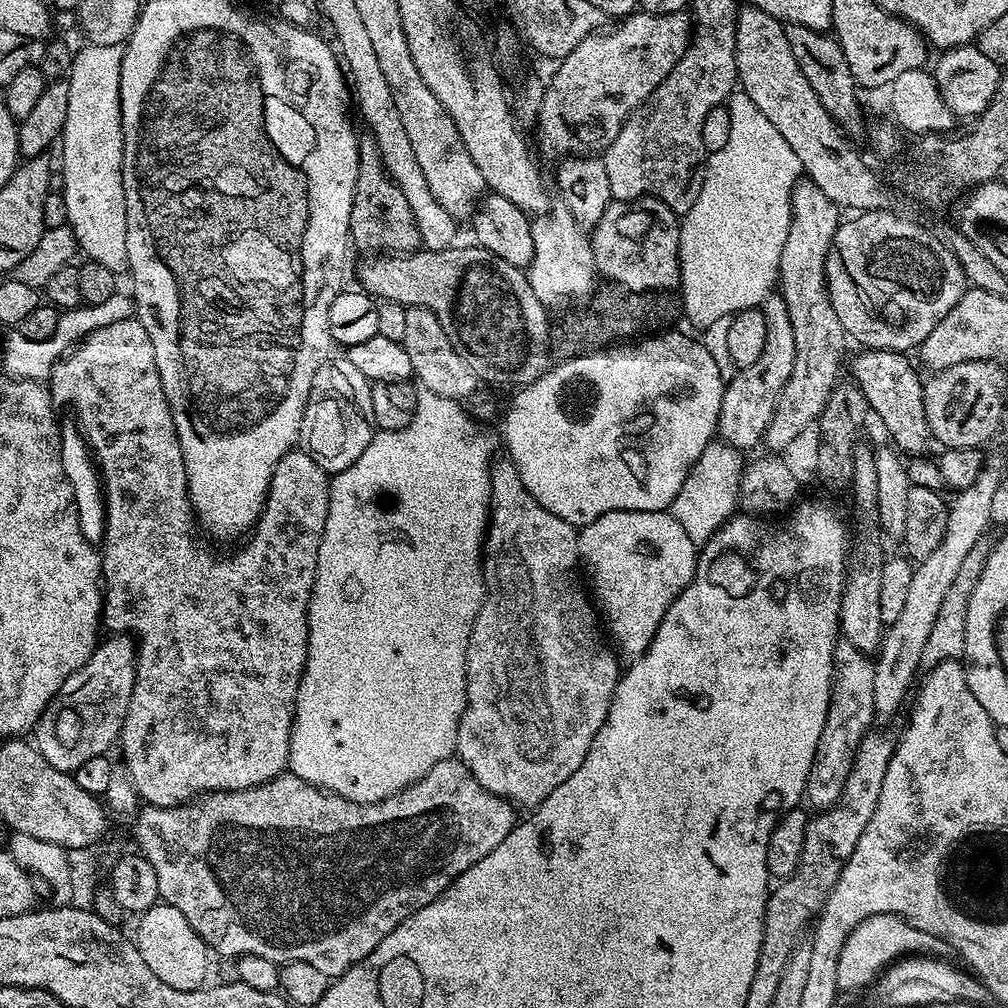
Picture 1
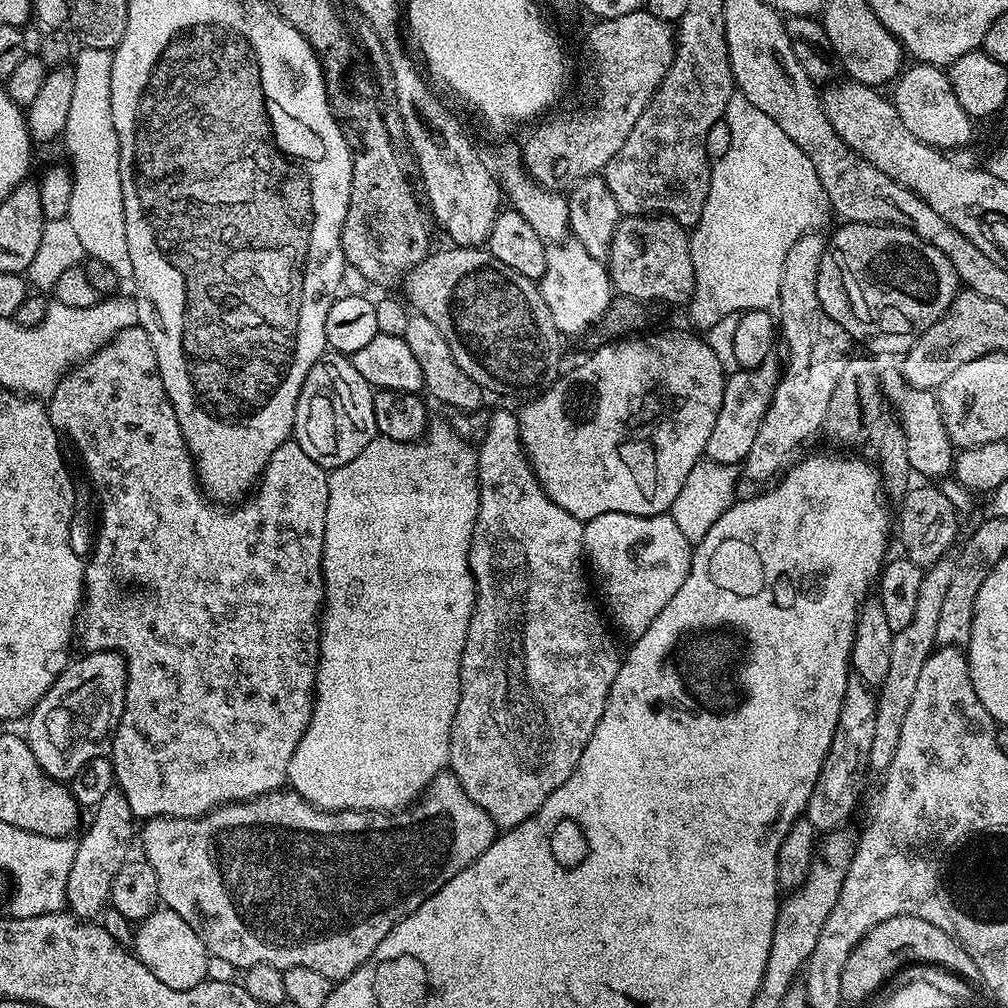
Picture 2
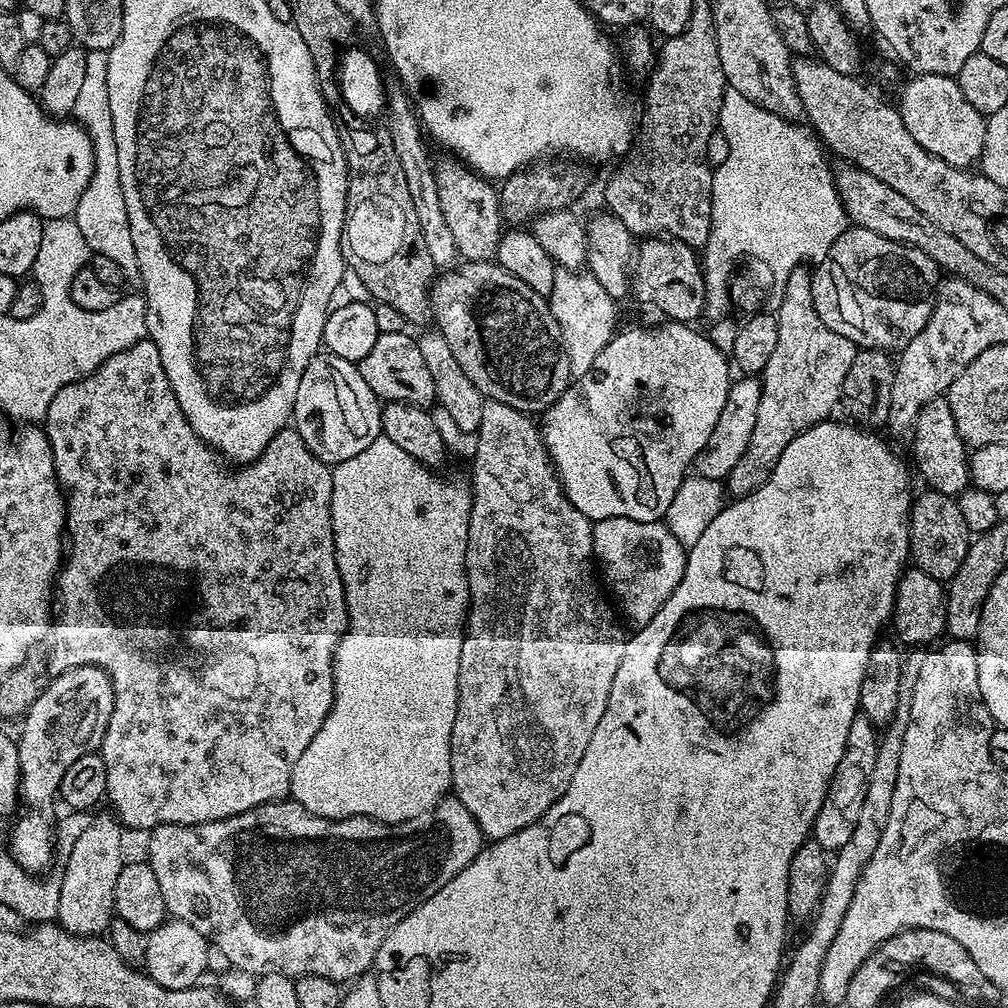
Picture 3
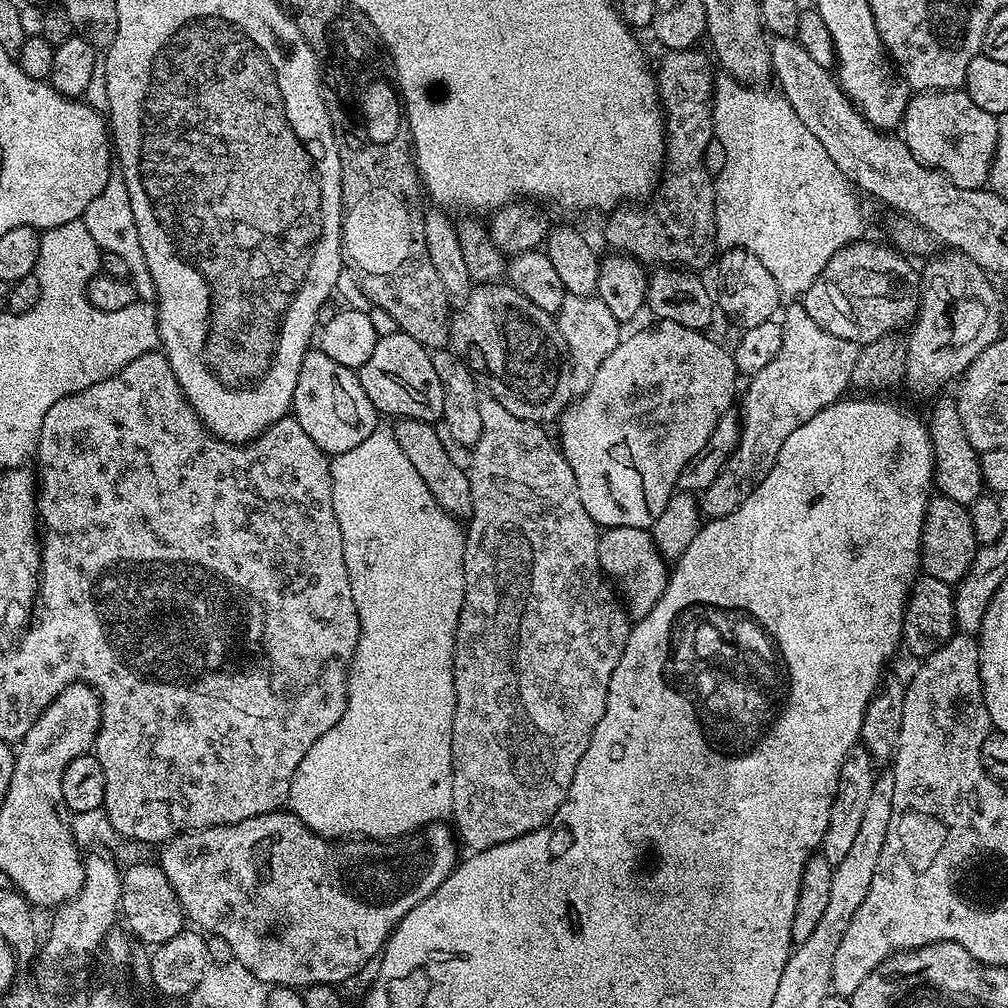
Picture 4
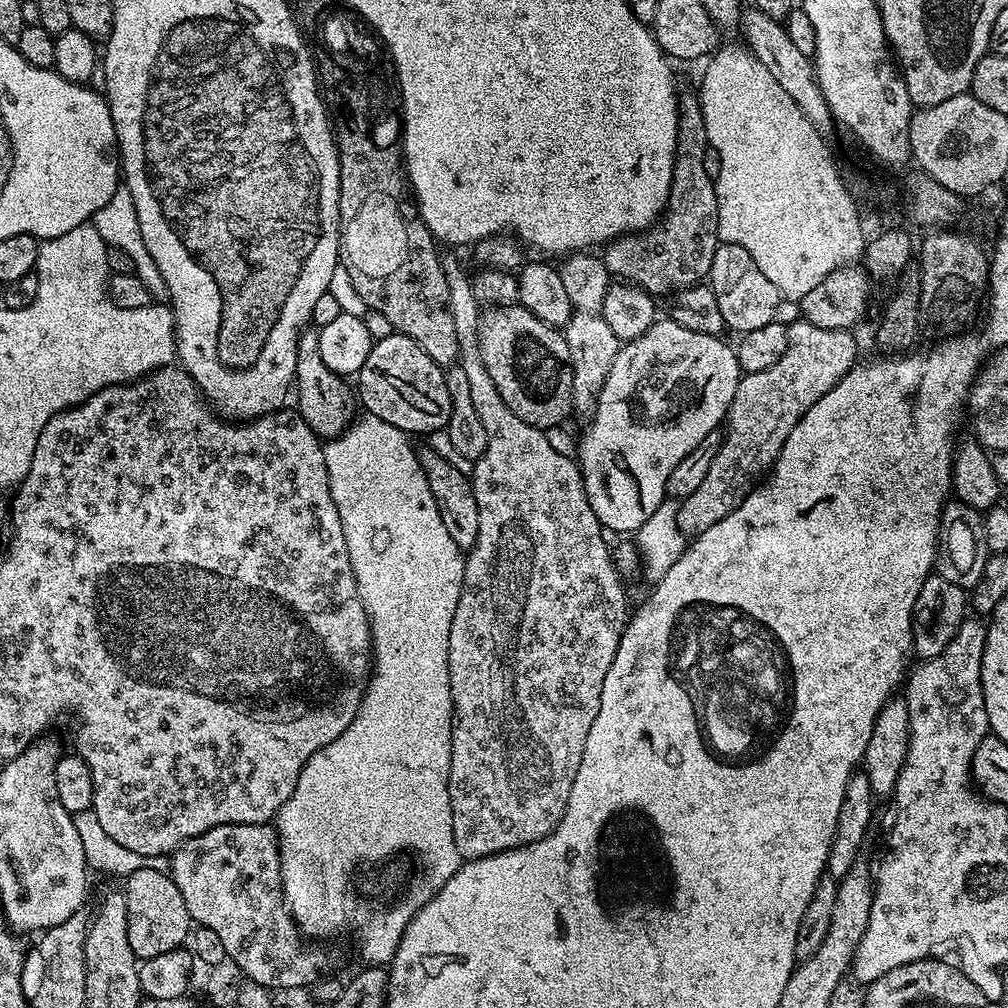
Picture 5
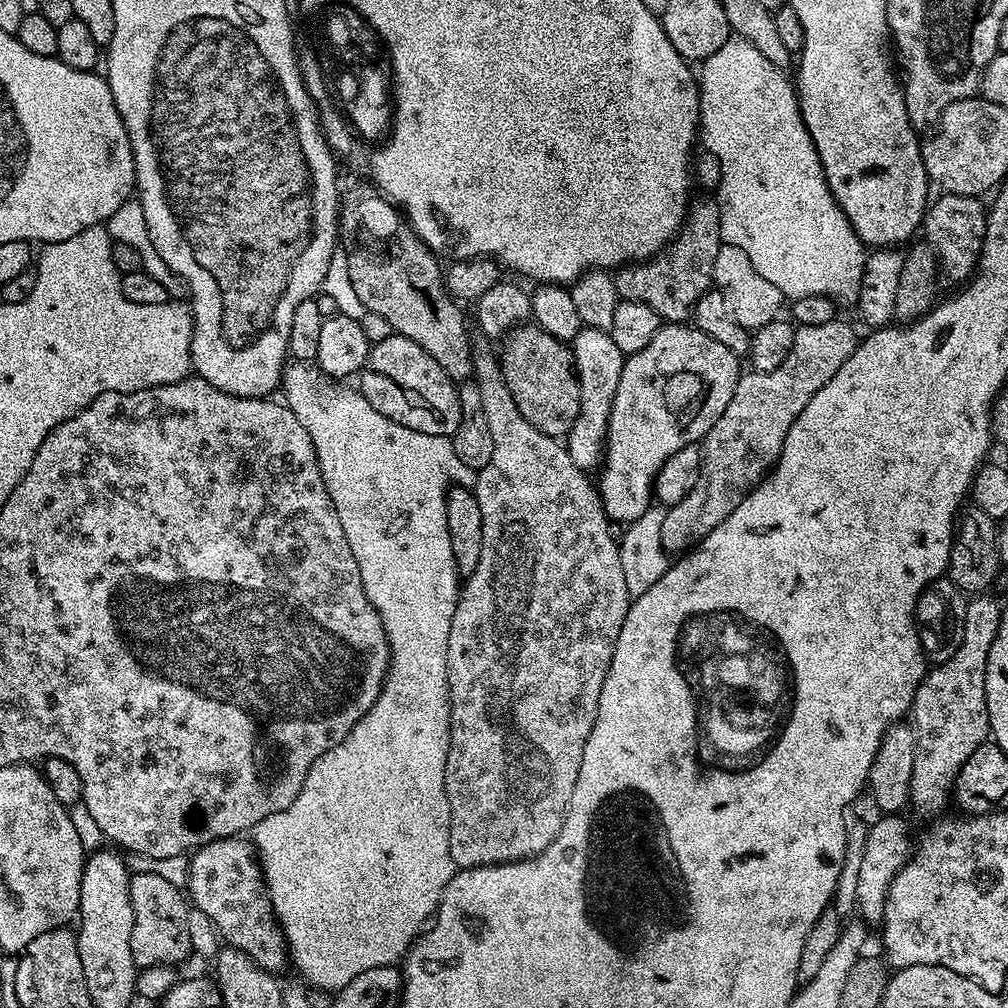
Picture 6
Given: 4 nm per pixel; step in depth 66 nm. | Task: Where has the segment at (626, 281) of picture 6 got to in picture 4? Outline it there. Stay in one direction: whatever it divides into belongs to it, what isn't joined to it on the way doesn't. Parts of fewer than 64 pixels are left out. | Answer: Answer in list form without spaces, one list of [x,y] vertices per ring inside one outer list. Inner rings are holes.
[[[687,48],[681,52],[669,51],[668,56],[660,64],[660,72],[655,73],[656,89],[660,92],[660,104],[664,108],[664,166],[660,183],[654,195],[647,202],[641,203],[639,206],[621,206],[607,217],[608,229],[605,230],[604,236],[613,244],[613,249],[623,250],[627,255],[632,256],[635,260],[639,260],[645,266],[679,266],[685,270],[701,270],[708,263],[710,265],[717,259],[718,245],[716,243],[716,185],[714,177],[708,173],[704,165],[704,155],[706,154],[706,146],[714,139],[714,129],[712,127],[712,94],[714,91],[714,75],[712,76],[712,64],[707,51],[700,52],[696,48]]]

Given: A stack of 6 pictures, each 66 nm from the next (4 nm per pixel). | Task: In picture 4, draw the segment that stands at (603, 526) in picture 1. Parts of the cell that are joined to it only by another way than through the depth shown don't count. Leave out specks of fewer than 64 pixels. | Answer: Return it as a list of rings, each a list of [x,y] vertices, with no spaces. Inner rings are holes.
[[[634,526],[603,529],[600,533],[598,558],[600,559],[600,569],[618,589],[629,617],[633,621],[637,621],[646,614],[650,614],[650,610],[654,610],[658,598],[662,598],[670,575],[669,561],[660,551],[651,531]]]

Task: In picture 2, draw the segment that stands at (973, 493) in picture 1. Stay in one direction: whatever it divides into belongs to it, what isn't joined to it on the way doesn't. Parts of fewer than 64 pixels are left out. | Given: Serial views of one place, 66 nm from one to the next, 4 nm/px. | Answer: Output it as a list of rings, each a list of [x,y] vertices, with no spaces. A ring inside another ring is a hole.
[[[945,558],[924,572],[922,586],[918,592],[918,603],[914,605],[914,618],[910,626],[906,626],[901,632],[893,635],[890,646],[890,670],[886,670],[886,678],[880,685],[876,696],[874,743],[870,745],[870,762],[868,763],[873,773],[887,773],[888,768],[894,762],[894,754],[902,738],[902,725],[906,722],[906,710],[910,710],[910,701],[913,700],[914,690],[918,687],[922,666],[926,666],[926,658],[937,647],[938,614],[942,611],[946,589],[950,586],[952,566],[953,561]]]

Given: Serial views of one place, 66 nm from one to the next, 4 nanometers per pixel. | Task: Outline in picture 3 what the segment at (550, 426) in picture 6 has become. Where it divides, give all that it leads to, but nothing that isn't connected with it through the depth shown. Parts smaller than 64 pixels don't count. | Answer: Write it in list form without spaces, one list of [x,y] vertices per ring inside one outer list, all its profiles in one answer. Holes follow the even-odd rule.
[[[466,260],[441,271],[433,279],[430,303],[431,319],[434,324],[436,320],[435,327],[446,338],[450,354],[458,358],[458,366],[466,370],[466,378],[487,399],[506,402],[506,406],[514,406],[519,412],[542,414],[560,397],[566,377],[560,327],[547,299],[530,290],[522,278],[514,278],[510,270],[492,260]]]

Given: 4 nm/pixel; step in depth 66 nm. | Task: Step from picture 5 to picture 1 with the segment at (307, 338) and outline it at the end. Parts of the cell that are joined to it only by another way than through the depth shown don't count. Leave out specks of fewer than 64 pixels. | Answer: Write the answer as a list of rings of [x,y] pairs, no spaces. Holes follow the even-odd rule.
[[[347,358],[329,359],[318,370],[318,374],[314,374],[314,382],[310,386],[308,395],[308,405],[303,411],[303,420],[300,423],[300,440],[308,456],[314,458],[314,462],[321,466],[324,472],[335,474],[352,465],[372,441],[376,427],[373,420],[371,392],[370,381],[355,366],[350,366]]]

